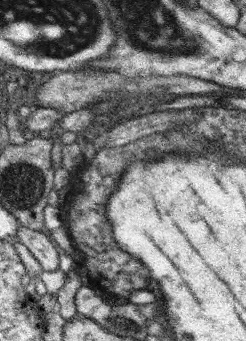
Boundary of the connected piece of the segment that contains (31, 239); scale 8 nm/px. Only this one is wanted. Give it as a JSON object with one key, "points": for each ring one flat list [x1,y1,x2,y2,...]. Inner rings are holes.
{"points":[[19,226,16,229,16,239,28,248,34,259,40,263,44,271,54,271,58,269,58,253,54,245,50,243,50,238,45,231,34,231]]}

